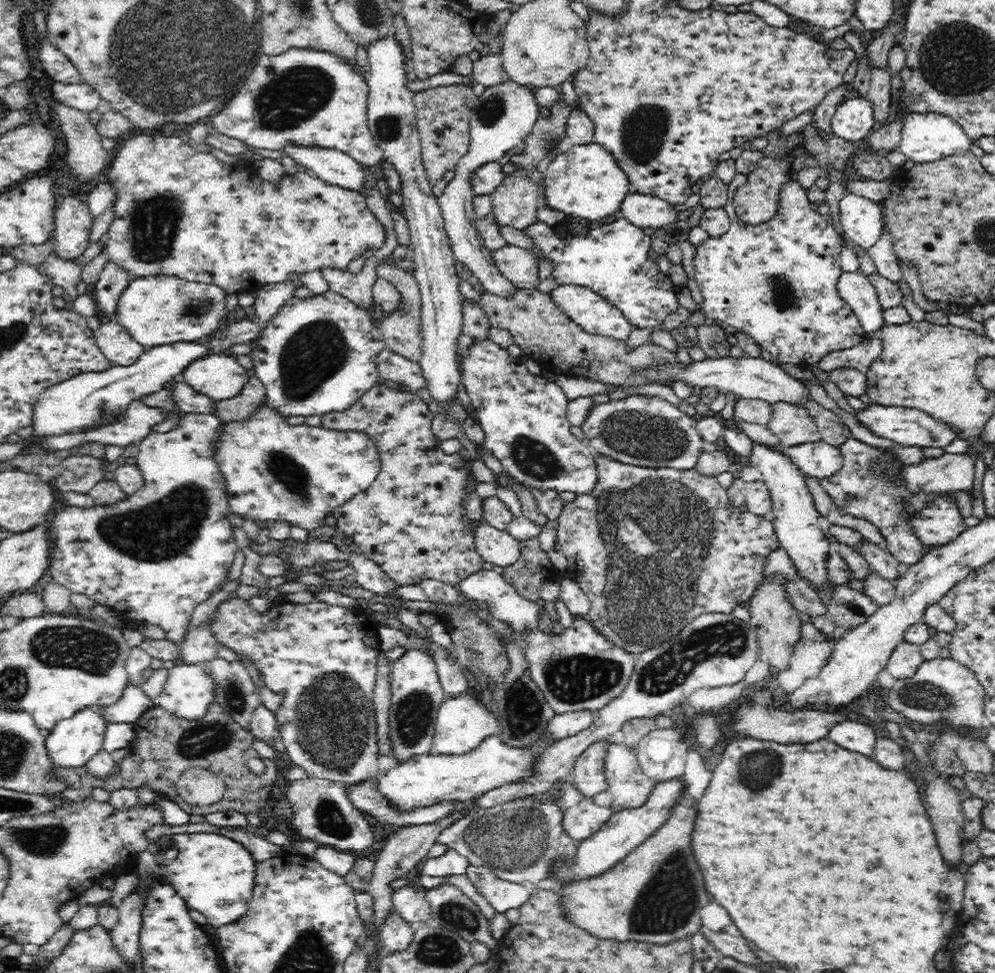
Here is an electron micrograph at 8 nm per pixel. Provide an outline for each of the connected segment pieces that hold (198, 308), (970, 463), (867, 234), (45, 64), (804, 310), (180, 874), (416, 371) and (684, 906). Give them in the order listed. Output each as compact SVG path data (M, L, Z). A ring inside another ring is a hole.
M166 275L134 279L116 304L114 321L144 348L198 341L214 333L226 316L226 292L218 286Z
M978 444L969 447L969 454L944 452L940 458L932 455L918 464L908 464L901 472L908 492L950 493L953 490L970 491L974 484L974 463Z
M850 192L839 199L839 204L845 235L865 250L874 246L885 226L885 215L880 205Z
M47 34L39 47L39 60L44 74L50 79L70 84L83 82L73 62L47 39Z
M738 172L736 176L732 178L732 182L727 186L728 199L726 206L724 206L726 212L729 214L729 228L724 234L717 237L710 237L707 241L697 246L694 260L692 260L694 280L704 297L701 309L706 315L706 319L726 323L732 326L732 328L736 328L737 332L750 336L762 349L766 349L774 360L780 360L782 363L794 363L803 367L811 367L814 363L826 358L830 353L834 353L835 351L845 350L857 346L858 344L863 344L869 336L863 332L858 318L848 307L848 304L845 304L845 301L839 296L837 290L839 279L843 274L841 259L839 257L841 242L832 224L824 219L824 215L820 215L820 213L810 207L811 202L808 200L806 189L804 189L798 181L794 181L793 179L788 179L787 182L779 188L778 210L774 218L771 218L766 223L758 223L757 225L742 222L735 211L732 202L732 194L738 187L746 184L746 181L747 176Z
M206 832L175 834L171 842L178 848L178 855L173 861L160 864L156 874L186 901L186 906L201 912L212 928L240 920L247 913L253 896L257 866L246 847L232 838Z
M387 349L378 354L377 369L384 383L402 385L410 392L417 392L426 386L426 379L418 362L412 362Z
M685 792L673 806L673 812L666 823L610 870L598 875L571 879L570 883L562 884L557 906L563 918L583 932L615 941L666 944L684 937L689 938L699 932L702 926L701 910L708 904L708 894L706 886L702 886L702 874L698 874L694 854L690 854L690 822L694 822L694 804L696 801Z

